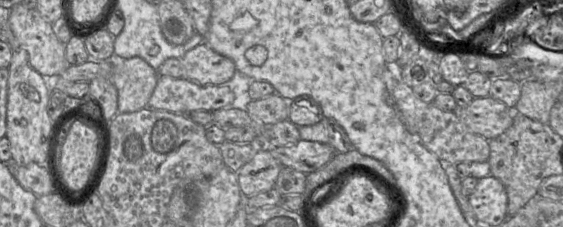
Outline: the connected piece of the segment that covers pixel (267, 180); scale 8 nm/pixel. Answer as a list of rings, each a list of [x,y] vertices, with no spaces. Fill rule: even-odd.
[[[258,150],[237,172],[243,197],[273,189],[282,167],[268,150]]]

